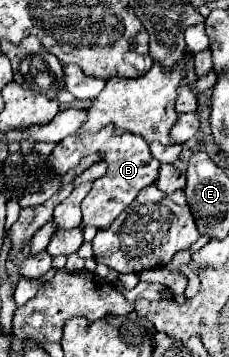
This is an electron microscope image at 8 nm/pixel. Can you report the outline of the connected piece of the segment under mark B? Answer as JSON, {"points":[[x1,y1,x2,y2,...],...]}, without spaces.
{"points":[[107,126,93,134,89,134,89,132,87,134,71,134,71,136,63,138,59,144,55,144,53,152,49,154,51,178,61,178,63,174,67,174,67,170,79,166,81,158,87,154,101,154,103,160,107,162,107,172,105,172,105,176,101,176,93,182,91,192,81,202,83,226,107,230,111,226,111,222,135,200,139,190,157,180,159,160,155,160,151,156,149,144,145,138,139,138,137,134,131,134,131,132,119,134,119,132,115,132,113,126]]}

